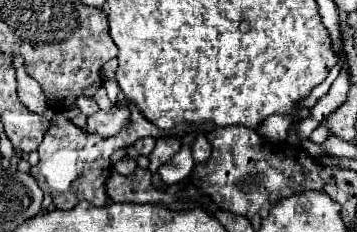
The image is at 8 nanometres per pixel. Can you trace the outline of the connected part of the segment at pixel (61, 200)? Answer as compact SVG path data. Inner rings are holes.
M133 105L131 107L131 127L125 131L119 131L117 135L101 139L99 135L89 135L75 127L65 113L57 113L53 117L51 127L45 133L43 143L39 145L39 163L29 169L29 175L37 179L41 189L53 197L53 203L57 209L73 209L79 201L89 201L97 207L103 207L109 203L109 195L105 189L105 183L111 175L111 156L119 147L133 145L141 137L163 137L169 135L167 131L161 131L153 127ZM104 146L104 156L103 156ZM104 158L104 161L103 161Z

